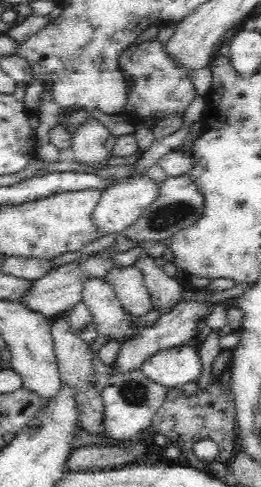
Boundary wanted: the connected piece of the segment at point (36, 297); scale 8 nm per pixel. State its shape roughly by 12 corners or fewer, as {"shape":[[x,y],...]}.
{"shape":[[112,246],[32,280],[20,302],[50,317],[84,300],[115,267]]}

